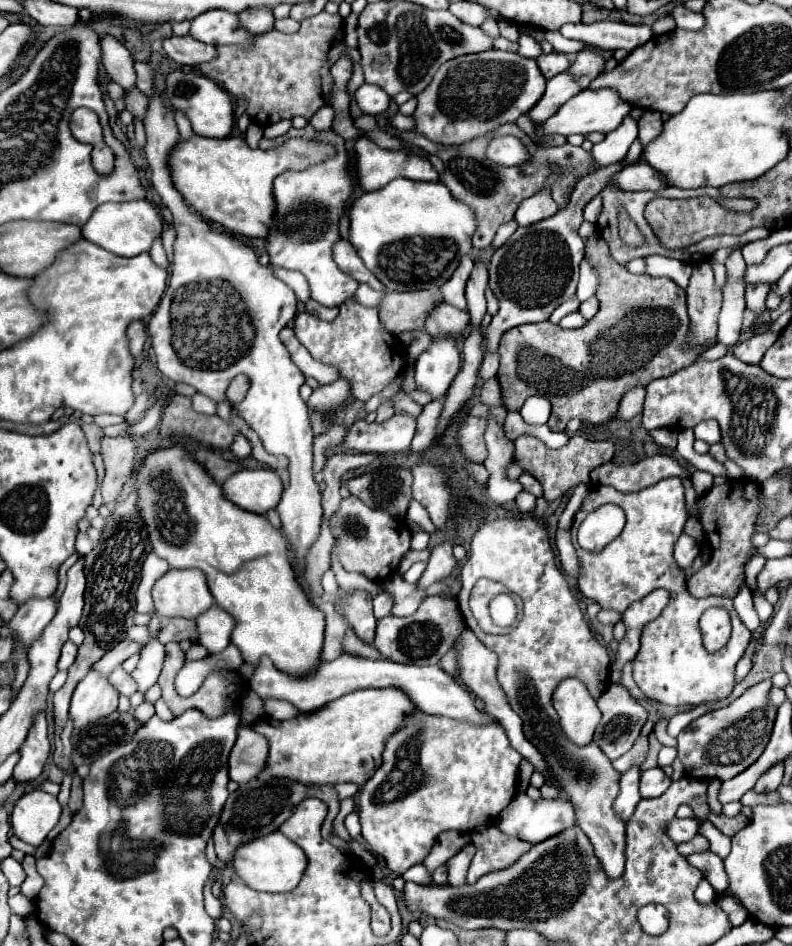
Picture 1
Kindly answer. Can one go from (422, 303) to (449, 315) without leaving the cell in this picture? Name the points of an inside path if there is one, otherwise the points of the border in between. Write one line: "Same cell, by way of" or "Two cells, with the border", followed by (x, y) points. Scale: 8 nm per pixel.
Two cells, with the border (433, 338), (426, 331), (425, 322), (428, 318), (428, 315), (430, 314), (430, 311), (434, 309), (434, 307), (440, 302), (440, 300)

